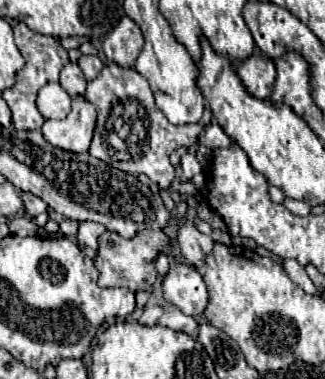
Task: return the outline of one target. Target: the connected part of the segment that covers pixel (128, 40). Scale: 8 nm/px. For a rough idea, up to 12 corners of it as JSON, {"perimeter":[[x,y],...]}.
{"perimeter":[[124,16],[102,42],[106,58],[122,68],[142,46],[138,24]]}

